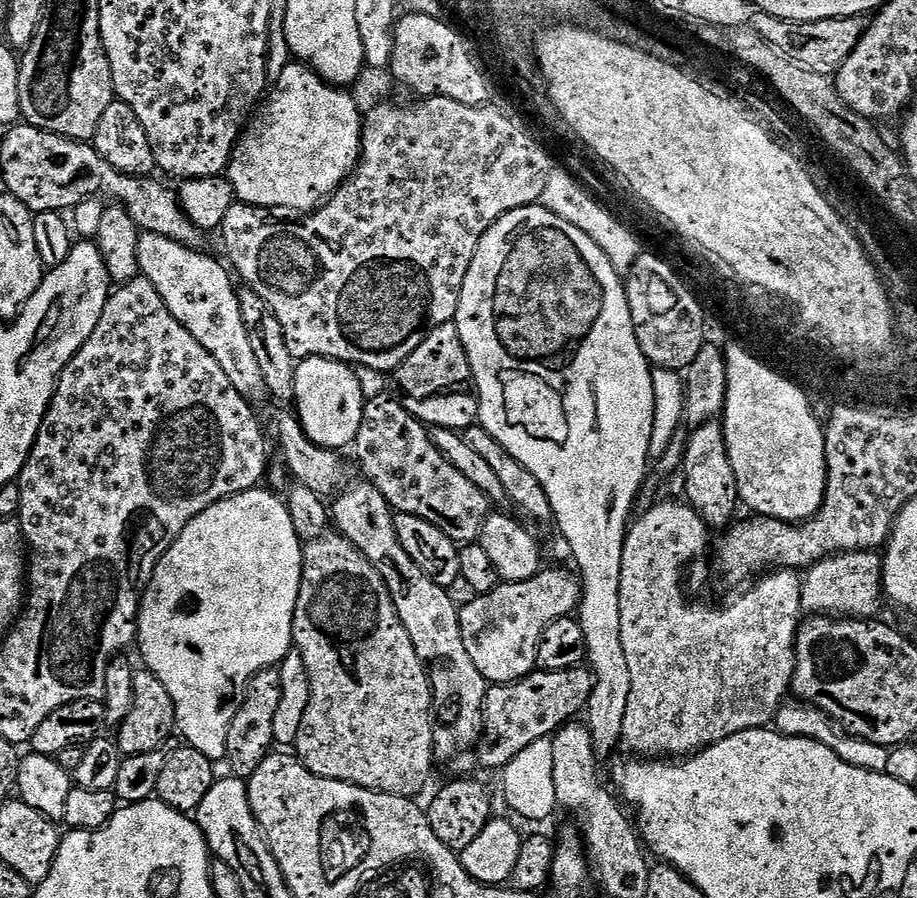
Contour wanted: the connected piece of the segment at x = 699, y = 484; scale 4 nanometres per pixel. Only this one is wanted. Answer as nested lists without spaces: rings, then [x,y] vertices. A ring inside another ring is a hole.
[[[720,422],[700,424],[693,427],[685,441],[685,456],[682,465],[684,476],[683,499],[702,518],[709,529],[727,529],[737,519],[739,488],[735,480],[734,469],[727,456],[727,444],[724,437],[724,425]]]

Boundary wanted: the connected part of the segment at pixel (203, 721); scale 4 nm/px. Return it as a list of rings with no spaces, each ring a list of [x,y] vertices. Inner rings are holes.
[[[257,486],[249,492],[240,492],[236,496],[228,496],[225,500],[214,502],[202,514],[198,514],[178,534],[178,538],[162,554],[158,566],[148,583],[148,589],[144,591],[144,597],[140,599],[140,617],[136,619],[136,640],[138,648],[140,644],[140,656],[144,659],[143,667],[153,672],[166,686],[170,698],[174,702],[176,711],[176,728],[184,735],[183,743],[187,747],[198,750],[208,760],[213,762],[223,761],[226,757],[226,734],[230,730],[230,722],[234,722],[234,714],[238,714],[240,701],[248,687],[259,672],[267,668],[276,668],[286,658],[288,652],[293,651],[292,623],[294,622],[294,606],[298,602],[298,590],[302,582],[302,562],[304,561],[304,549],[301,538],[294,532],[294,525],[290,518],[290,510],[283,499],[280,500],[275,491],[267,487]]]

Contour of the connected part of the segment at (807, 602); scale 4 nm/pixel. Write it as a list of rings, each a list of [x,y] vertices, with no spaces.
[[[843,552],[807,569],[801,583],[801,609],[810,616],[875,619],[882,602],[883,557],[876,552]]]

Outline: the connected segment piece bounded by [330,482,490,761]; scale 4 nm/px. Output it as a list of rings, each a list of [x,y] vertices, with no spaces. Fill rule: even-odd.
[[[367,482],[359,483],[352,485],[349,483],[331,501],[331,519],[334,521],[335,527],[336,524],[340,527],[337,528],[339,535],[345,536],[372,563],[374,570],[378,570],[378,574],[386,582],[398,618],[402,622],[402,626],[406,626],[406,634],[410,634],[410,642],[414,642],[414,650],[418,650],[418,658],[422,658],[424,669],[428,671],[428,680],[432,684],[433,757],[437,761],[452,760],[455,758],[460,744],[475,745],[479,741],[484,731],[484,699],[490,685],[487,680],[482,678],[482,674],[478,674],[478,666],[474,666],[470,654],[466,654],[466,645],[462,643],[462,634],[460,633],[458,604],[448,597],[451,596],[449,589],[430,582],[430,578],[426,578],[426,574],[422,574],[422,570],[418,570],[418,566],[414,566],[414,558],[410,558],[410,554],[406,554],[406,550],[402,550],[402,542],[398,542],[398,534],[394,530],[396,516],[389,508],[386,498],[382,498],[382,494],[374,485]]]

